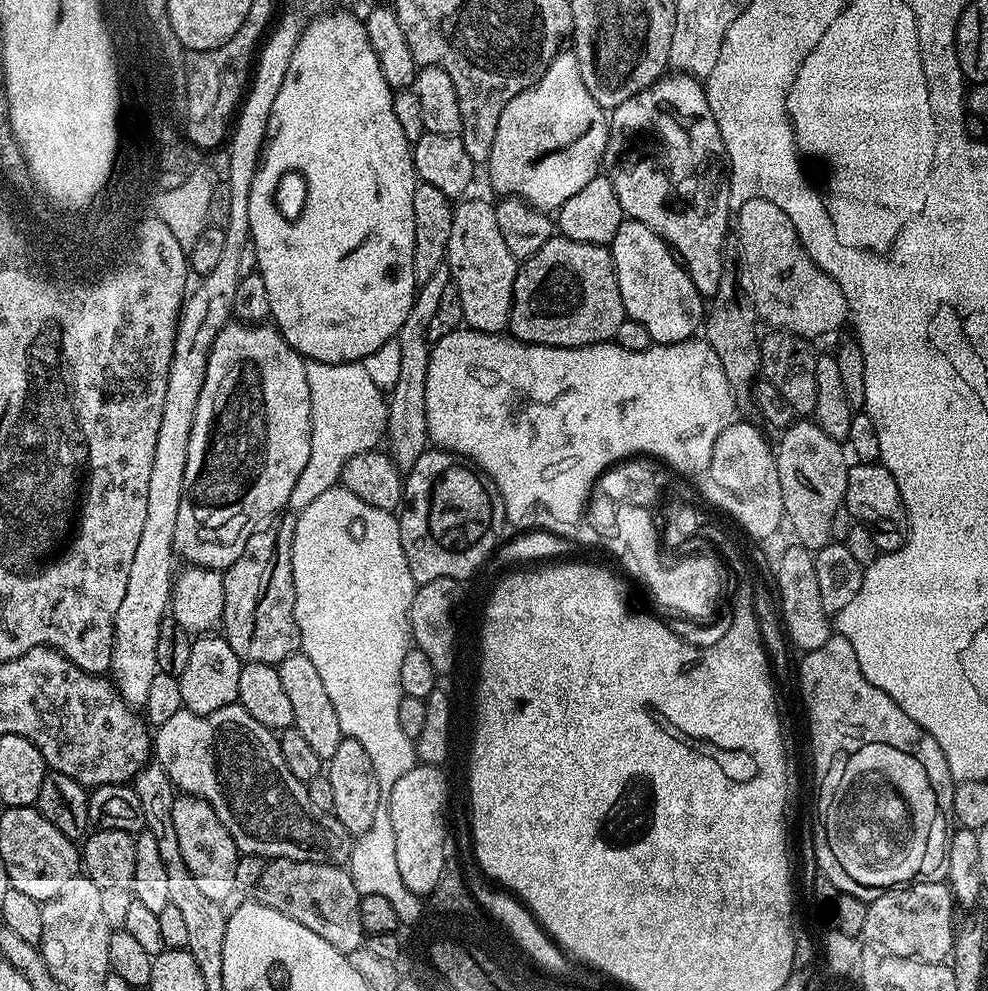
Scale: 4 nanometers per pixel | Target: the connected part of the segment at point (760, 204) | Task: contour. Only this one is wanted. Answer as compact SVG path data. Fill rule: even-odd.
M750 198L738 210L734 228L745 258L744 279L757 317L772 330L817 338L840 328L849 319L848 303L834 278L806 254L794 222L774 202Z

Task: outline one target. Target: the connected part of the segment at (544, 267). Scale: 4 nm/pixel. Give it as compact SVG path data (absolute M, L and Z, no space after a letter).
M554 234L530 259L519 265L508 328L515 339L527 344L545 344L559 348L581 348L591 344L615 341L618 326L626 319L622 306L622 290L618 290L618 274L614 270L611 251L603 244L574 242Z

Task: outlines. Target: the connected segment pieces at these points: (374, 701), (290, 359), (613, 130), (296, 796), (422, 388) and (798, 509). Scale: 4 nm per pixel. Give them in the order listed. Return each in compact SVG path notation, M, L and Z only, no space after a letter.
M342 486L326 490L326 494L318 494L318 498L314 498L314 502L310 502L310 506L303 508L296 518L296 529L292 539L292 581L296 595L294 614L296 615L296 625L300 631L300 647L306 654L306 658L310 658L310 662L314 662L315 668L318 669L318 674L322 677L322 686L325 688L330 702L334 702L334 711L338 713L338 726L342 726L345 737L361 744L362 750L366 750L367 756L370 757L370 762L374 765L374 774L378 778L381 797L386 798L390 794L394 782L398 782L398 778L402 778L402 774L406 774L406 770L416 767L418 763L413 737L407 736L403 732L402 726L398 726L398 706L402 695L400 671L402 670L402 658L406 658L410 647L408 615L412 609L412 599L418 587L410 574L410 566L406 566L406 554L402 550L402 542L400 541L399 519L391 511L367 505L366 502L362 502L362 498L350 494Z
M229 322L214 338L214 346L210 350L210 358L206 362L206 378L202 382L202 394L198 394L198 410L194 414L194 430L190 430L190 450L186 454L186 478L182 490L182 506L178 506L178 526L174 526L175 555L180 556L189 565L198 568L215 568L227 570L234 562L238 562L238 554L246 550L246 542L250 534L265 522L288 508L290 490L294 490L294 482L298 482L298 474L306 470L306 462L310 462L310 438L312 437L312 419L310 418L310 382L306 382L306 361L299 352L284 341L280 329L271 323L241 324Z
M665 74L660 79L654 81L649 88L639 92L634 98L630 98L627 106L611 109L608 122L608 141L606 142L602 168L614 186L614 194L622 206L625 217L650 226L650 230L654 230L654 234L661 236L668 243L668 247L682 261L684 269L694 282L694 286L700 291L700 295L705 298L711 298L718 290L718 282L722 282L724 242L730 235L730 216L728 220L728 212L730 213L730 169L728 166L728 155L722 142L722 134L718 130L718 122L714 122L714 110L710 110L710 102L708 101L705 85L693 76Z
M239 702L205 716L183 710L174 714L155 729L154 760L164 767L172 779L173 789L186 796L202 798L211 806L222 826L230 830L241 853L262 856L265 861L297 860L347 865L354 843L352 833L331 812L314 810L305 781L294 778L294 774L290 774L286 767L286 758L282 758L277 733L262 726L262 722L254 722L254 718L246 714Z
M447 267L434 270L430 282L419 285L416 297L410 306L410 314L406 314L406 322L400 327L399 341L402 346L402 367L398 373L398 382L390 389L388 406L388 429L386 435L386 452L401 473L406 474L418 462L418 458L429 447L428 427L426 426L426 370L430 362L432 344L428 331L430 321L438 310L438 301L442 298L442 290L450 282Z
M811 418L797 419L779 436L780 445L777 443L774 451L787 527L792 527L793 534L800 539L797 540L799 547L809 550L825 548L832 540L830 522L834 522L834 514L844 507L850 467L849 461L844 461L845 449L841 441L830 438L830 434Z

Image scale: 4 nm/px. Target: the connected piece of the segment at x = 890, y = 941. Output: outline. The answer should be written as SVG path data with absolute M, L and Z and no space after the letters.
M913 882L903 888L891 888L883 892L878 898L868 901L866 910L866 926L862 933L863 939L868 939L869 945L875 946L881 953L898 958L910 958L918 962L931 964L945 963L952 955L952 938L954 935L954 920L952 924L952 908L954 901L952 891L947 883Z

